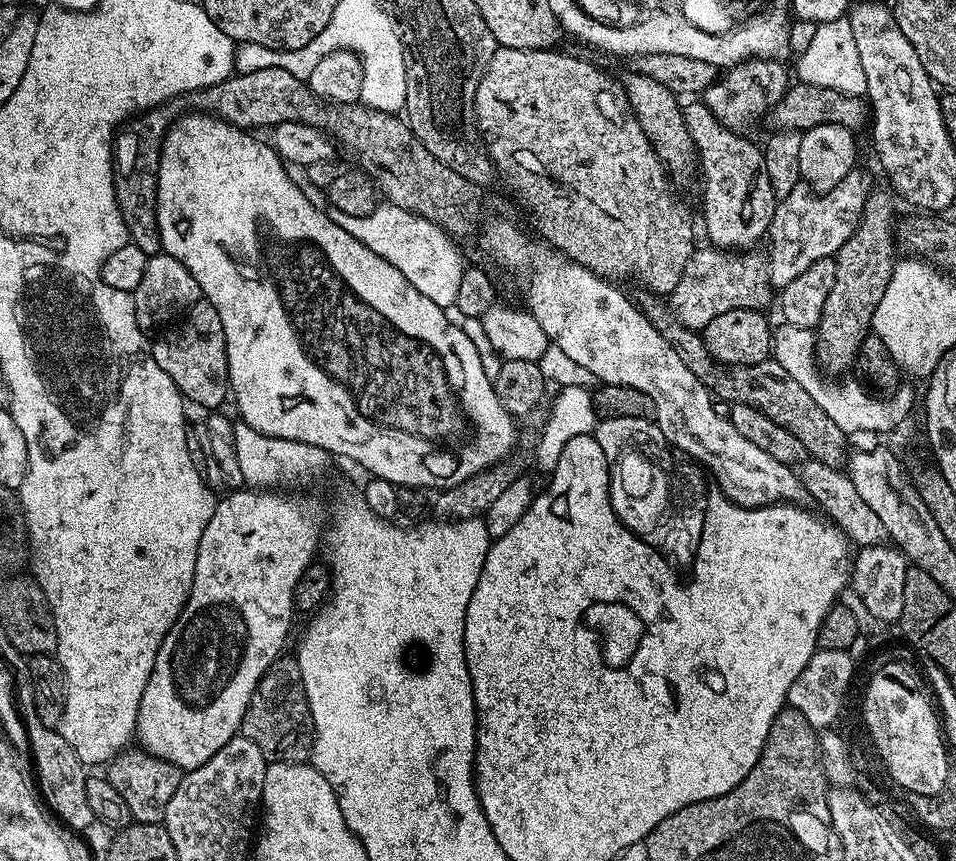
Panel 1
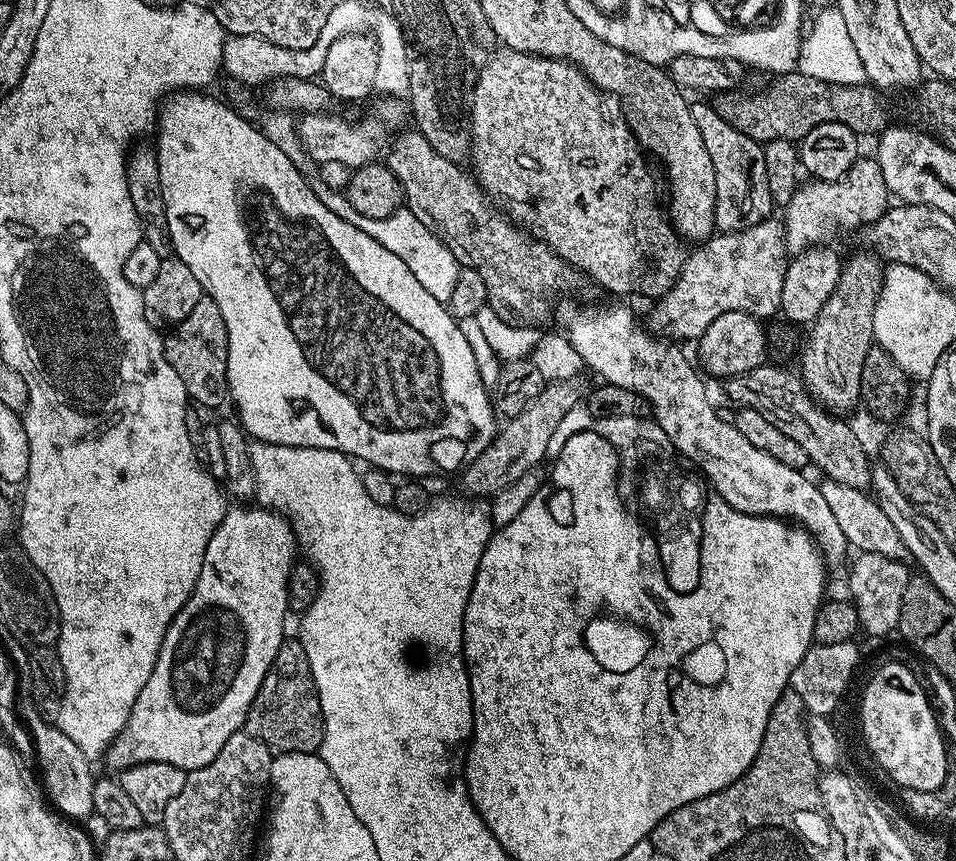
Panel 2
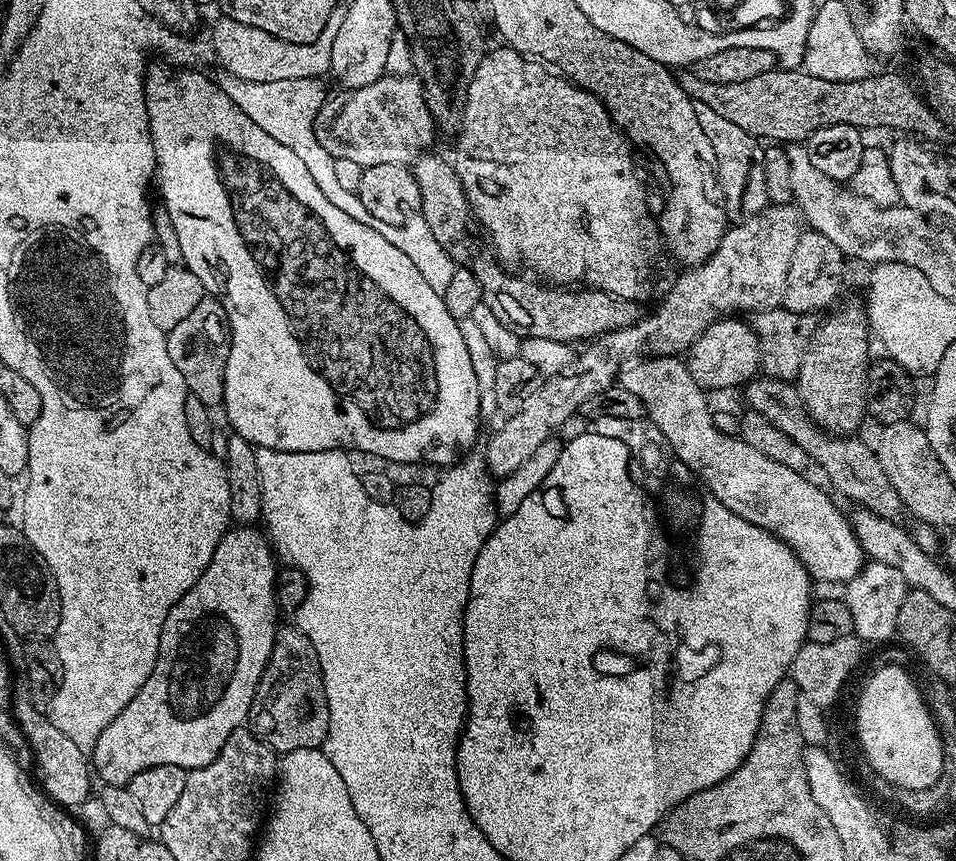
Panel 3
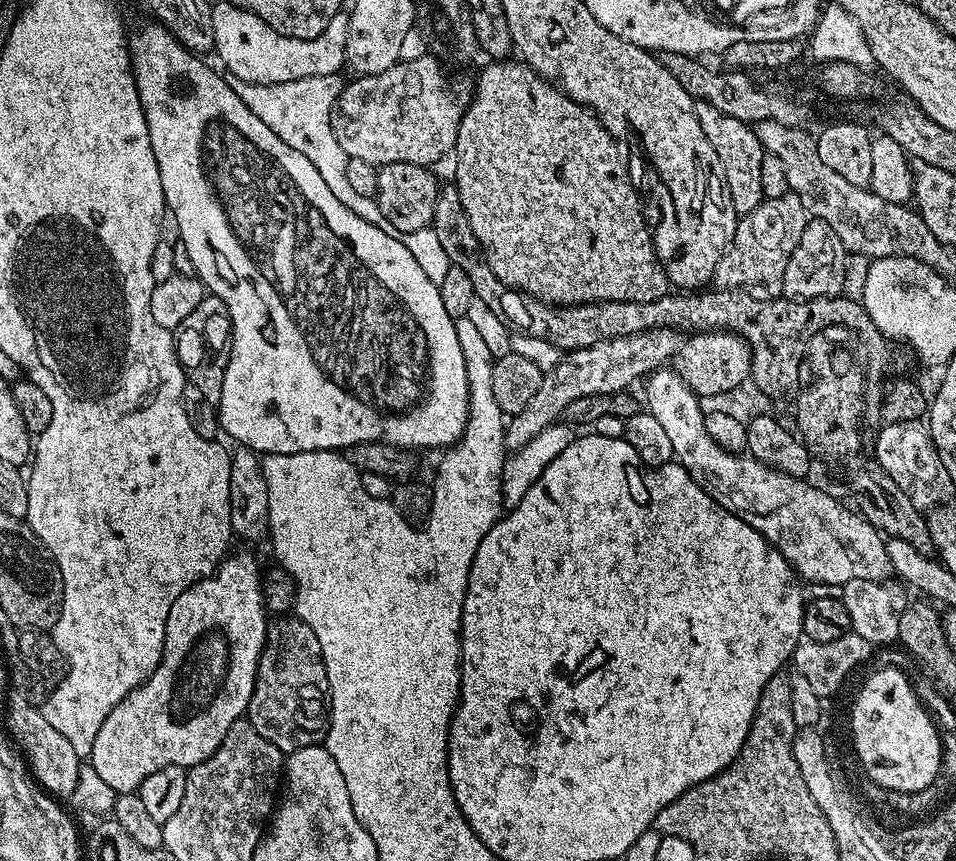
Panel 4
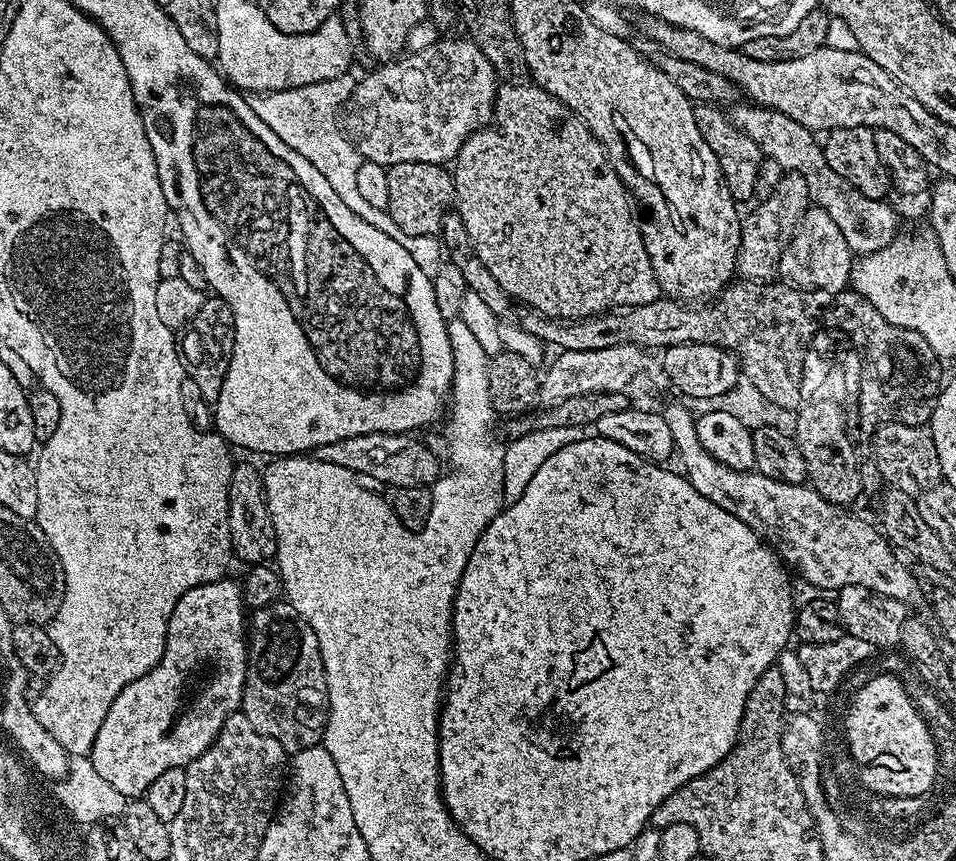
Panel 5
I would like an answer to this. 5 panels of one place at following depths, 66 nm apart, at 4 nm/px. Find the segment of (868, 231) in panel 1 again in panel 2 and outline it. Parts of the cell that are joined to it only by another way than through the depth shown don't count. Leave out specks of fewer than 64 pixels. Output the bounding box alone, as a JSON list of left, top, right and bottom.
[799,255,884,414]

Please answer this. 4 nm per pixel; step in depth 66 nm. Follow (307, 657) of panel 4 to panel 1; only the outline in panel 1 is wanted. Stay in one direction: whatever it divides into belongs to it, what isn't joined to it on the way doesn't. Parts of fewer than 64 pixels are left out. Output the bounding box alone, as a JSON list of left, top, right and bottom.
[239,655,314,761]

